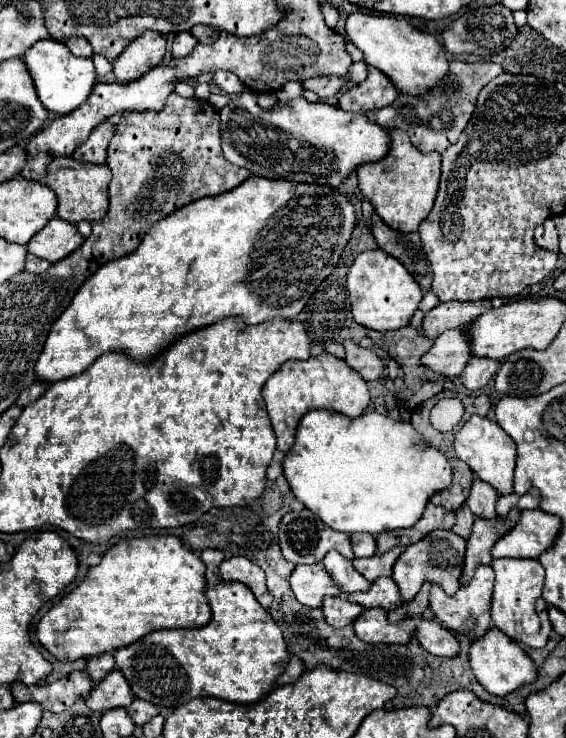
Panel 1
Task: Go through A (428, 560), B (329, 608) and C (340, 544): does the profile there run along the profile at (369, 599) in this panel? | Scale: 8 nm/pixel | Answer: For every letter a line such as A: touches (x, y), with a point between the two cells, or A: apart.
A: touches (398, 587)
B: touches (352, 602)
C: apart

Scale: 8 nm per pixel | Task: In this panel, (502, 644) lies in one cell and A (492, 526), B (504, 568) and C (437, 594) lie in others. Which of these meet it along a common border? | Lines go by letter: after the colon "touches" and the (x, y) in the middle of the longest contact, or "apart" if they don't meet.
A: apart
B: touches (508, 636)
C: touches (483, 635)

